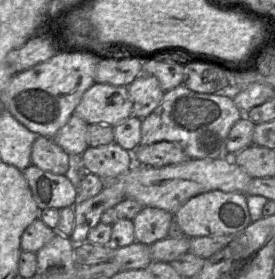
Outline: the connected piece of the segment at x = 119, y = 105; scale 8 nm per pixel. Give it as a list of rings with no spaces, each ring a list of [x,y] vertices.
[[[95,82],[82,96],[74,114],[89,124],[117,126],[133,114],[127,87]]]

